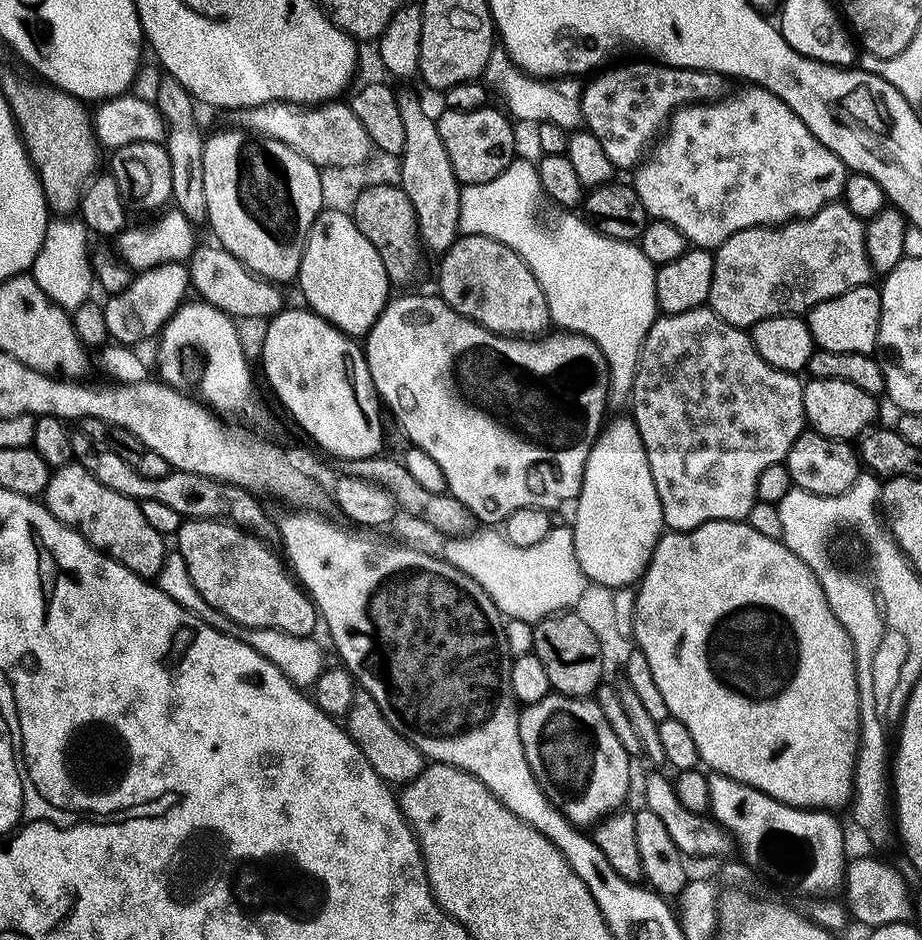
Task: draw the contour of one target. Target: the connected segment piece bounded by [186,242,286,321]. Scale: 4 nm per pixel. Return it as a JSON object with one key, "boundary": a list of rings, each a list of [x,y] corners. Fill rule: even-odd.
{"boundary":[[[201,243],[188,257],[186,265],[191,280],[191,291],[193,293],[196,291],[200,295],[197,297],[203,303],[222,310],[237,321],[259,316],[270,318],[277,312],[284,311],[286,307],[285,289],[281,285],[253,276],[243,262],[234,258],[234,254],[230,254],[215,243]]]}

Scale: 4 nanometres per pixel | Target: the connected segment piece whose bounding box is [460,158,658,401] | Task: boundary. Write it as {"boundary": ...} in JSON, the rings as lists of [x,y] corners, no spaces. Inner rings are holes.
{"boundary":[[[517,158],[490,182],[465,184],[460,189],[460,231],[466,236],[494,238],[510,250],[514,250],[526,262],[526,266],[538,278],[542,294],[546,294],[548,319],[557,329],[574,332],[586,340],[592,340],[602,350],[608,362],[610,396],[613,401],[629,399],[634,374],[650,326],[655,322],[656,269],[657,265],[643,253],[640,246],[626,241],[616,241],[598,232],[587,219],[562,214],[553,222],[552,228],[540,221],[540,186],[537,165],[523,158]]]}

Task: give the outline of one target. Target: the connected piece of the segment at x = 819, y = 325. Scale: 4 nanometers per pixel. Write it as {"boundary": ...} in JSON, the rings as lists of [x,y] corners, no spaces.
{"boundary":[[[871,283],[846,290],[826,302],[818,302],[818,306],[814,306],[806,313],[806,319],[817,349],[850,354],[872,354],[877,351],[881,314],[880,288]]]}

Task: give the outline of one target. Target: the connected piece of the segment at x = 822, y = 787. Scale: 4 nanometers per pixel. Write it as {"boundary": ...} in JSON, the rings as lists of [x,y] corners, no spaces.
{"boundary":[[[742,520],[706,522],[694,530],[686,530],[685,532],[665,531],[654,546],[654,554],[650,558],[648,569],[640,577],[634,595],[636,597],[636,605],[632,615],[632,636],[634,641],[636,640],[635,647],[642,654],[646,654],[646,662],[650,662],[650,671],[654,673],[654,682],[658,685],[658,690],[662,693],[662,698],[666,702],[669,716],[678,718],[682,722],[682,726],[686,726],[686,730],[690,730],[690,735],[694,737],[694,742],[698,746],[701,765],[705,769],[718,774],[726,774],[728,778],[734,778],[746,786],[754,786],[754,790],[762,790],[766,794],[770,794],[770,798],[780,800],[782,803],[789,804],[795,808],[837,810],[836,808],[842,807],[843,804],[845,807],[851,801],[854,795],[854,781],[856,779],[856,754],[860,750],[860,709],[862,707],[862,684],[856,681],[856,672],[858,673],[856,652],[852,649],[852,640],[848,637],[847,630],[842,626],[842,622],[838,622],[838,618],[834,614],[834,610],[818,582],[814,570],[810,570],[810,566],[806,566],[806,562],[802,562],[802,558],[798,558],[798,554],[794,554],[794,550],[787,548],[783,539],[766,538],[766,534],[758,534],[758,530],[754,530],[747,522]]]}

